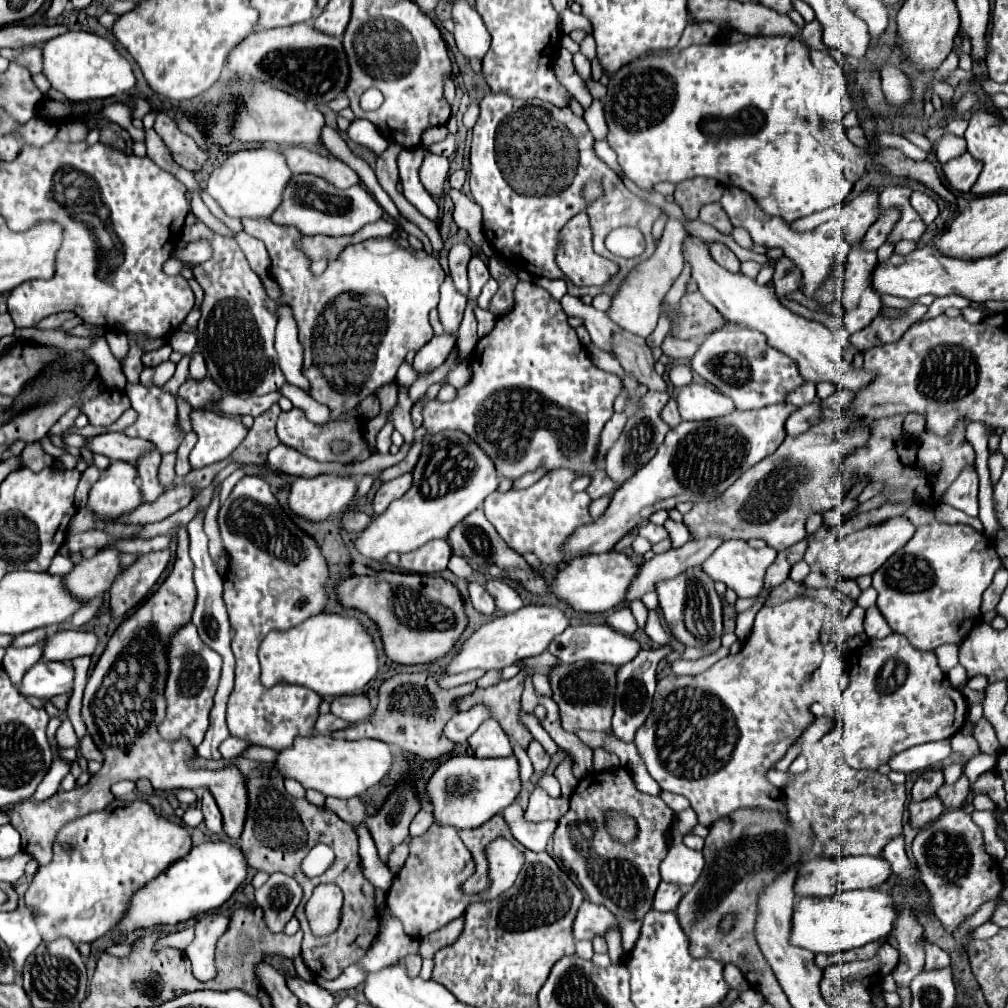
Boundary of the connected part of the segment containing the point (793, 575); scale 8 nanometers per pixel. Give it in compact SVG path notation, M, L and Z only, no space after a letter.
M800 561L800 563L796 563L796 565L792 567L792 571L790 571L790 579L792 579L792 581L804 581L808 573L810 573L808 563L806 563L806 561Z

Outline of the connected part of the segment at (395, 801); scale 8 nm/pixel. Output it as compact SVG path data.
M400 781L396 789L386 797L382 807L374 815L368 815L366 825L374 837L382 861L386 861L394 845L408 837L408 825L418 811L420 799L414 793L414 785Z

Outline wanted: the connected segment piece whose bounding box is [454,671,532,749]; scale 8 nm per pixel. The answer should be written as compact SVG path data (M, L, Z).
M520 671L516 677L508 681L500 681L486 689L476 689L468 697L458 697L454 701L454 707L456 711L468 711L472 709L472 705L488 705L492 719L496 719L502 725L502 729L514 743L526 749L528 743L532 741L532 735L518 719L522 689L524 689L524 673Z

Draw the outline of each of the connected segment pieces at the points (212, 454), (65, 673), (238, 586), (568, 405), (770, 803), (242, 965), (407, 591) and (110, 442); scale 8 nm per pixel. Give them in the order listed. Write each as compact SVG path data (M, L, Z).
M192 409L190 419L192 429L198 433L198 443L190 453L192 467L206 467L230 457L230 453L248 435L248 427L244 427L240 419L220 415L210 409Z
M38 661L34 667L30 667L18 685L18 693L24 697L38 697L38 699L50 699L58 693L68 693L74 687L74 669L66 663L50 663L50 661Z
M246 475L236 483L230 497L220 507L218 525L222 543L230 555L230 567L226 571L226 577L230 579L224 579L224 603L230 615L230 625L234 629L232 651L236 657L236 683L228 701L226 723L234 737L248 741L250 745L262 745L274 751L282 751L292 745L294 737L312 735L312 725L318 719L318 707L322 699L312 689L300 685L276 685L274 689L266 689L260 683L258 647L272 629L286 631L322 611L322 607L326 605L324 585L328 579L328 567L316 541L292 523L292 519L282 511L262 477Z
M520 281L516 285L514 307L506 315L498 317L494 329L478 341L470 357L470 369L472 381L458 389L458 397L454 401L440 402L434 399L422 407L426 429L424 439L444 429L458 429L472 437L472 441L476 441L476 445L480 445L480 449L492 457L500 477L518 479L524 473L540 467L546 471L572 469L572 473L576 471L578 477L590 477L586 493L592 499L614 493L614 481L606 475L606 471L598 469L596 455L600 433L614 413L614 399L622 389L622 381L616 375L598 369L590 361L584 345L576 337L576 331L568 325L568 315L546 289L528 281Z
M798 595L774 607L764 605L756 615L746 645L736 655L728 655L702 675L668 675L658 681L652 713L638 729L634 745L660 789L684 795L696 811L700 825L710 827L714 821L736 809L768 809L786 813L784 795L768 783L766 773L774 769L776 761L784 757L788 747L814 721L814 715L810 713L812 699L814 704L820 694L823 695L821 699L827 699L824 697L827 694L841 697L839 678L848 666L847 659L838 649L835 648L833 656L827 658L824 648L822 651L818 633L826 613L828 609L824 603L806 595Z
M256 907L254 911L246 911L246 909L238 909L232 913L232 921L226 929L226 933L220 937L220 941L224 941L224 957L222 963L218 965L218 977L216 981L222 983L220 991L230 991L230 989L240 989L248 995L258 995L260 987L254 981L254 965L258 961L262 961L262 957L266 953L270 955L282 955L282 957L296 957L300 955L300 943L302 943L302 931L298 931L296 935L288 937L286 933L272 933L266 925L264 925L264 915L262 909Z
M380 571L372 577L346 577L336 583L334 591L342 607L356 609L376 623L386 657L400 665L430 663L432 659L446 655L468 625L458 589L442 577Z
M102 433L102 435L94 435L88 437L84 443L84 449L92 451L92 453L100 453L106 455L110 461L128 461L128 463L136 463L136 459L146 453L148 449L154 449L154 445L150 441L144 439L134 439L128 437L124 433Z

